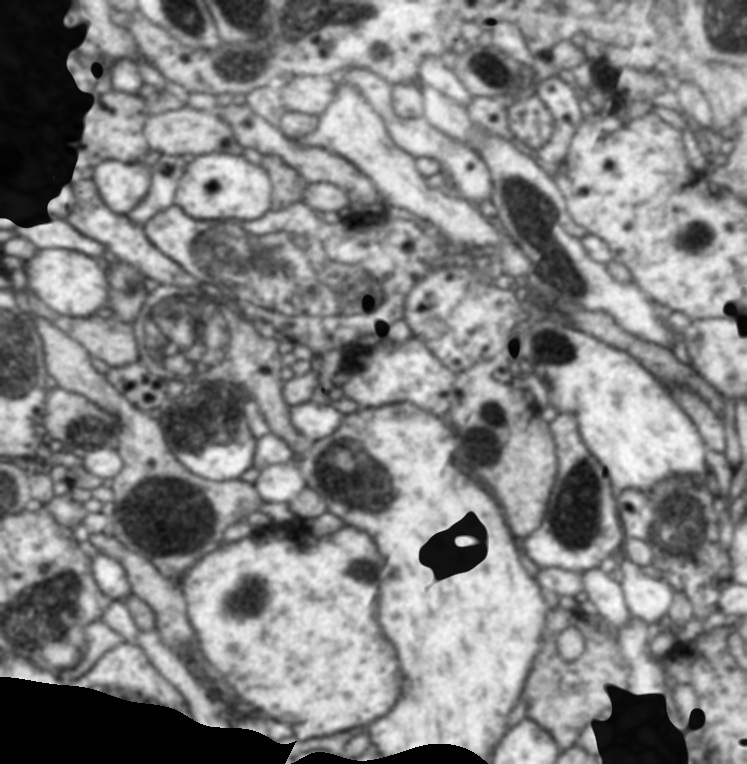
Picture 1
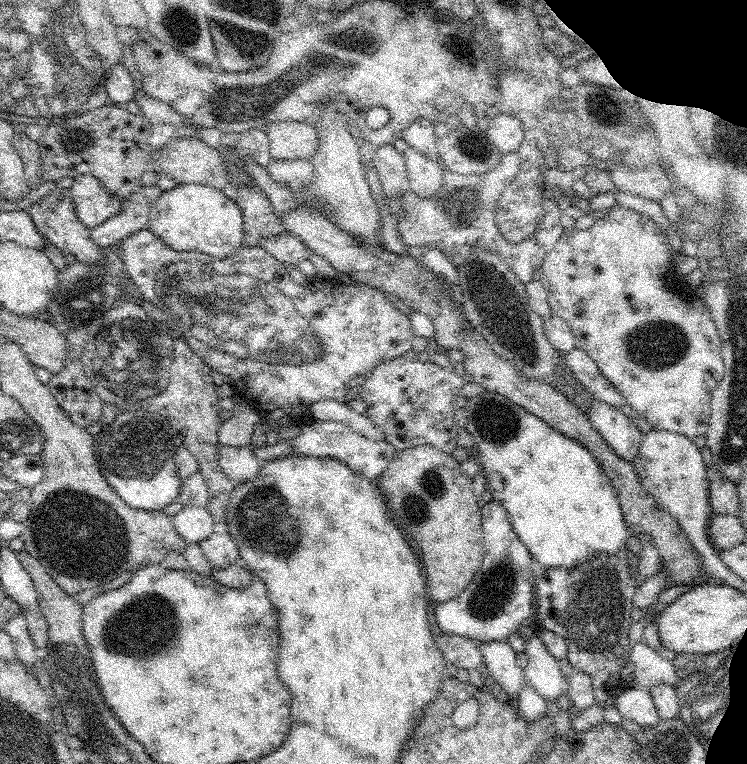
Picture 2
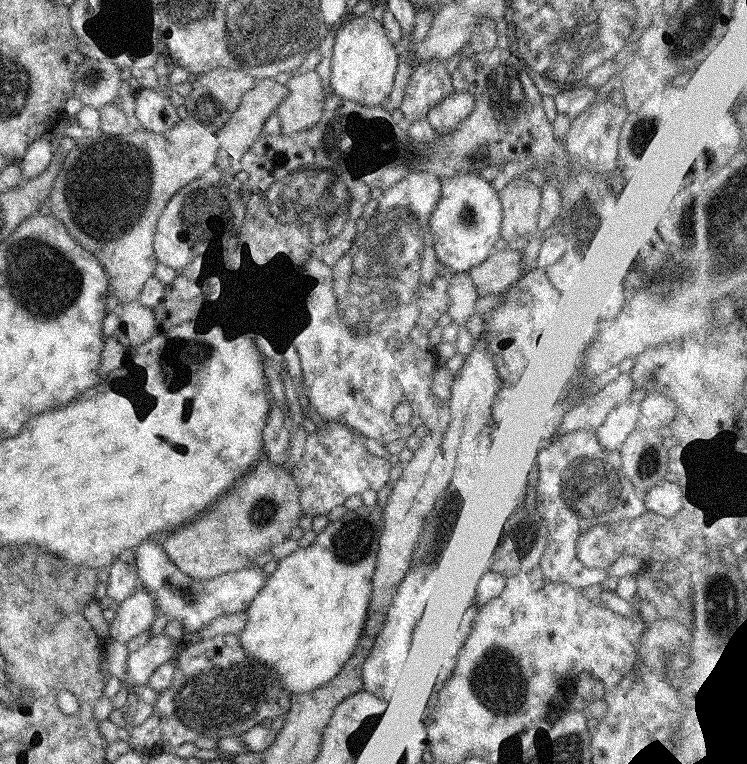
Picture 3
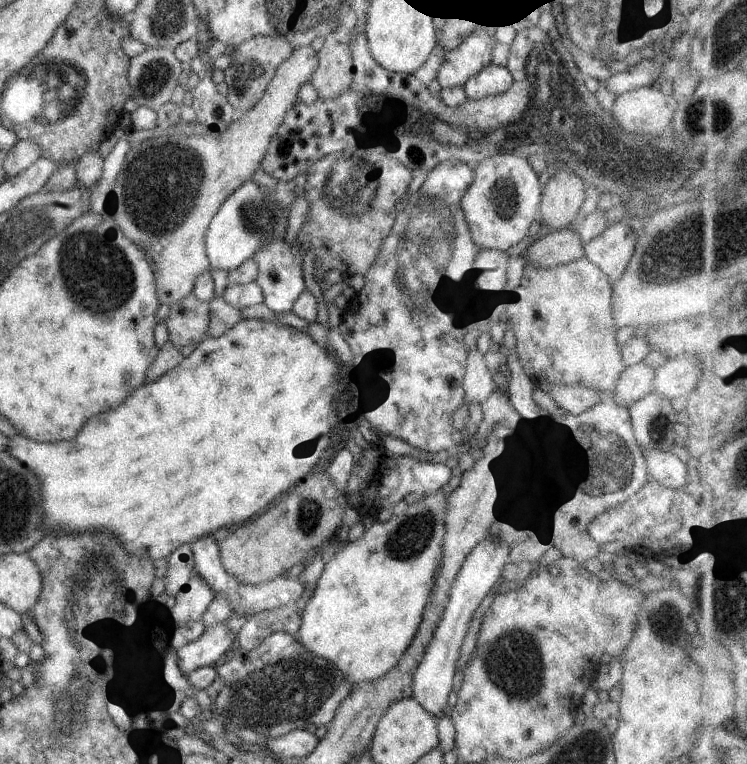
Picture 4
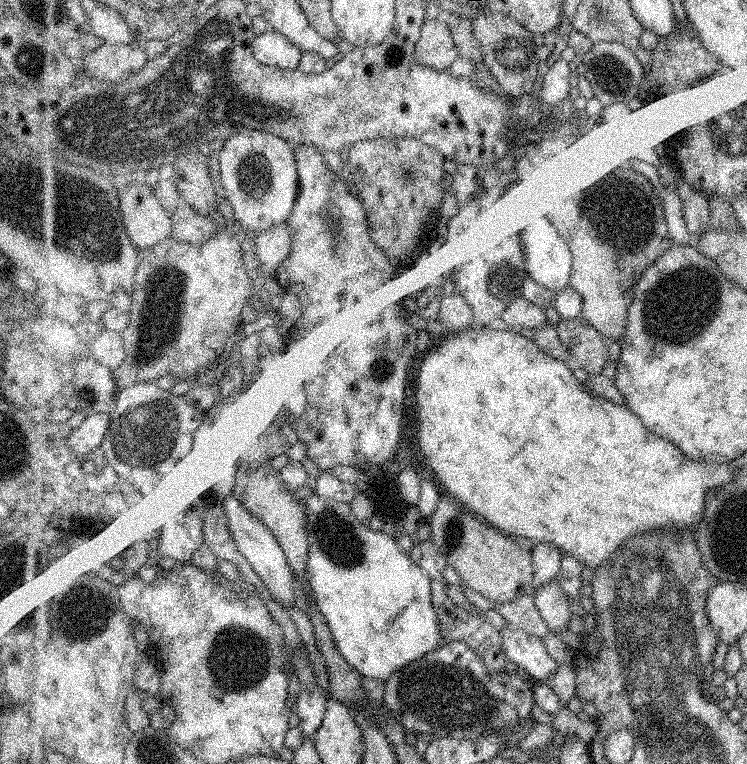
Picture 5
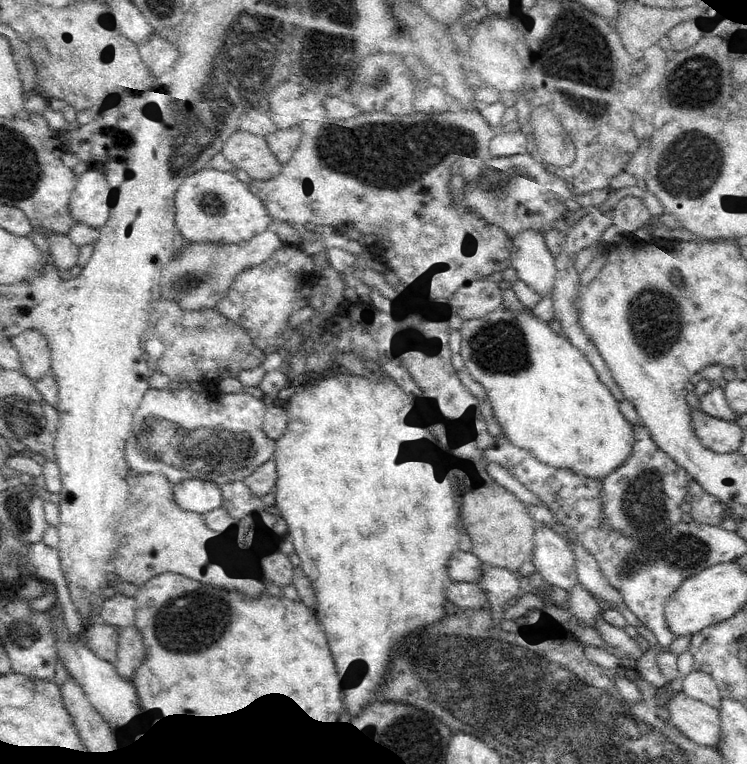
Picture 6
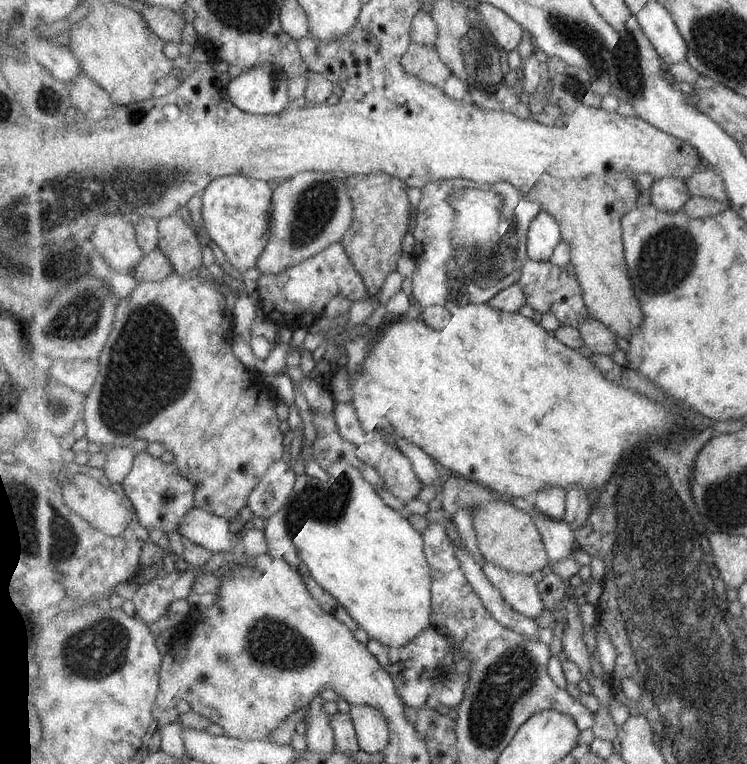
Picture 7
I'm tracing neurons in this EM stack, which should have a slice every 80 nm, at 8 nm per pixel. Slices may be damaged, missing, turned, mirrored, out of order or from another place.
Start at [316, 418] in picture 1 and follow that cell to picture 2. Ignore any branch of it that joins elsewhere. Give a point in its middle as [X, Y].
[238, 467]

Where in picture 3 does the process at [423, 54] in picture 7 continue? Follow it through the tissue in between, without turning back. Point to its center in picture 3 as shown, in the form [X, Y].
[299, 110]

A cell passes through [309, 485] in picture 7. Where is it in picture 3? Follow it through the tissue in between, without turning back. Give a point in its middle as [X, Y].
[303, 623]

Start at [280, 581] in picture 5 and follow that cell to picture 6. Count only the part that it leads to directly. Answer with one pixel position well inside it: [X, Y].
[533, 267]

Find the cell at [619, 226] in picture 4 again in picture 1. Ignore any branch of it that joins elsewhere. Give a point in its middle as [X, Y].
[308, 96]

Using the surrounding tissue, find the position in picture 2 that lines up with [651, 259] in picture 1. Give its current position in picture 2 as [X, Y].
[617, 355]

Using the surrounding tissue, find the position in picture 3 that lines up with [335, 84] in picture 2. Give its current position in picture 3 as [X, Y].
[668, 326]

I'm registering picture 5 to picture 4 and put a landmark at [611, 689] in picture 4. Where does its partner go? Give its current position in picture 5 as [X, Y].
[136, 682]

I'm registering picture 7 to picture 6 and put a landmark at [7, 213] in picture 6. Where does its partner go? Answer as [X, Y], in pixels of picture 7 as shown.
[289, 13]

